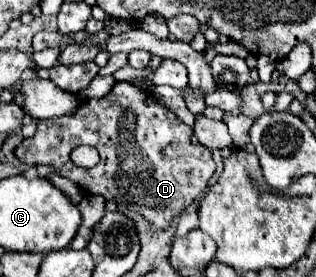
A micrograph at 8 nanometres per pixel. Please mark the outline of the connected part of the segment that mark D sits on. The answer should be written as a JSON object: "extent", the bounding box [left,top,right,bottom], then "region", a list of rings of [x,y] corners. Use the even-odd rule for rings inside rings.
{"extent":[16,82,216,230],"region":[[[116,82],[104,98],[84,100],[72,114],[38,120],[36,134],[32,138],[22,140],[22,144],[16,148],[16,158],[30,166],[34,164],[52,166],[58,176],[64,176],[74,184],[78,184],[82,192],[98,194],[104,200],[114,200],[120,212],[138,214],[158,230],[166,230],[172,224],[172,220],[182,214],[186,206],[190,206],[194,200],[202,196],[208,178],[216,170],[210,150],[204,146],[192,146],[190,136],[192,128],[186,126],[172,110],[160,104],[150,90],[142,90],[128,82]],[[80,144],[90,144],[100,154],[100,162],[90,170],[76,168],[70,162],[72,148]]]}

